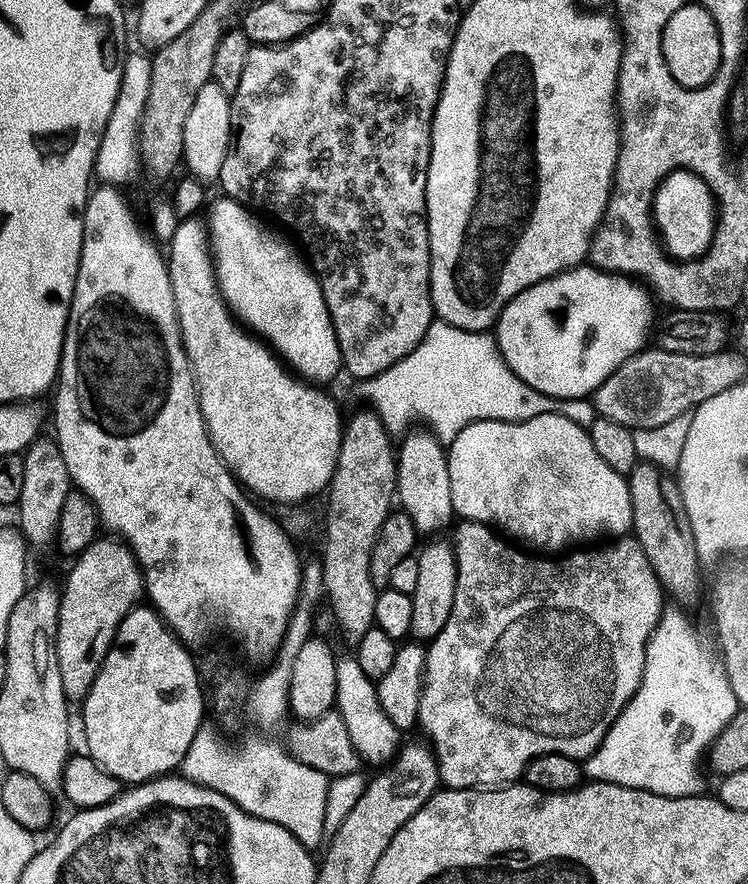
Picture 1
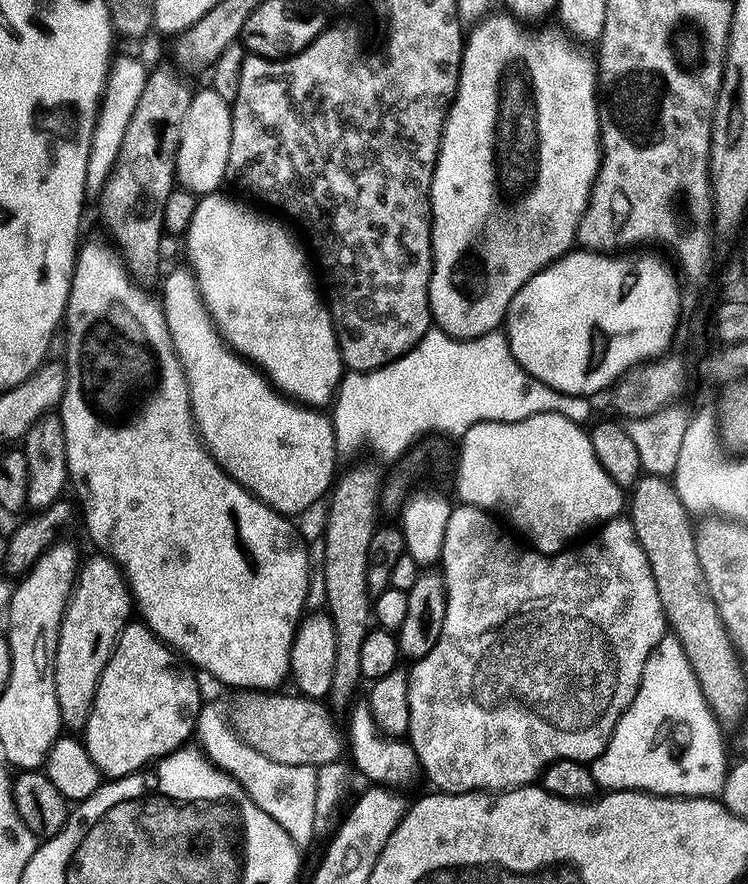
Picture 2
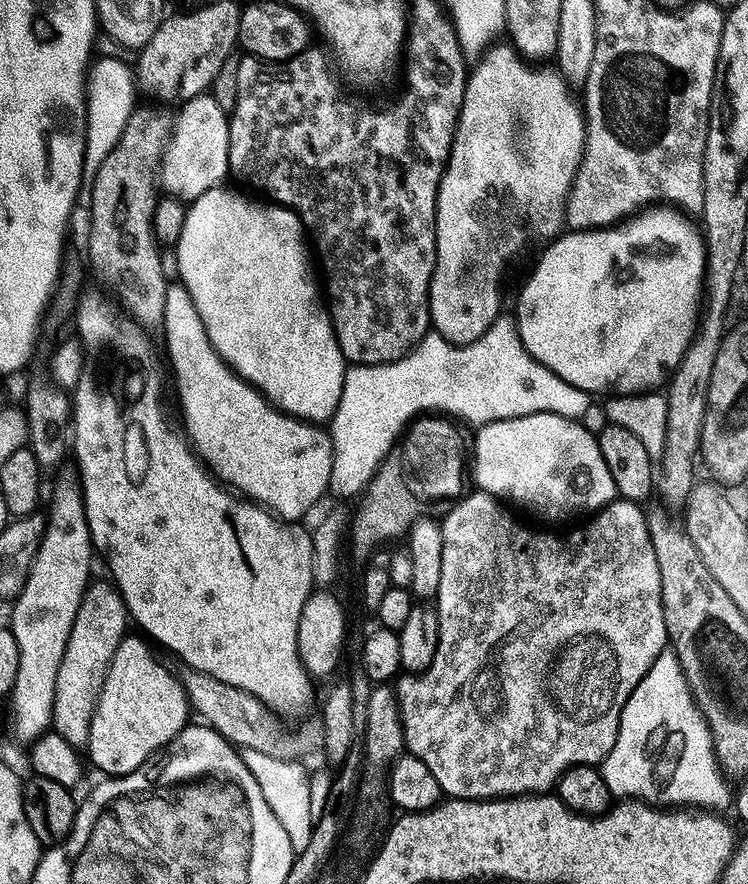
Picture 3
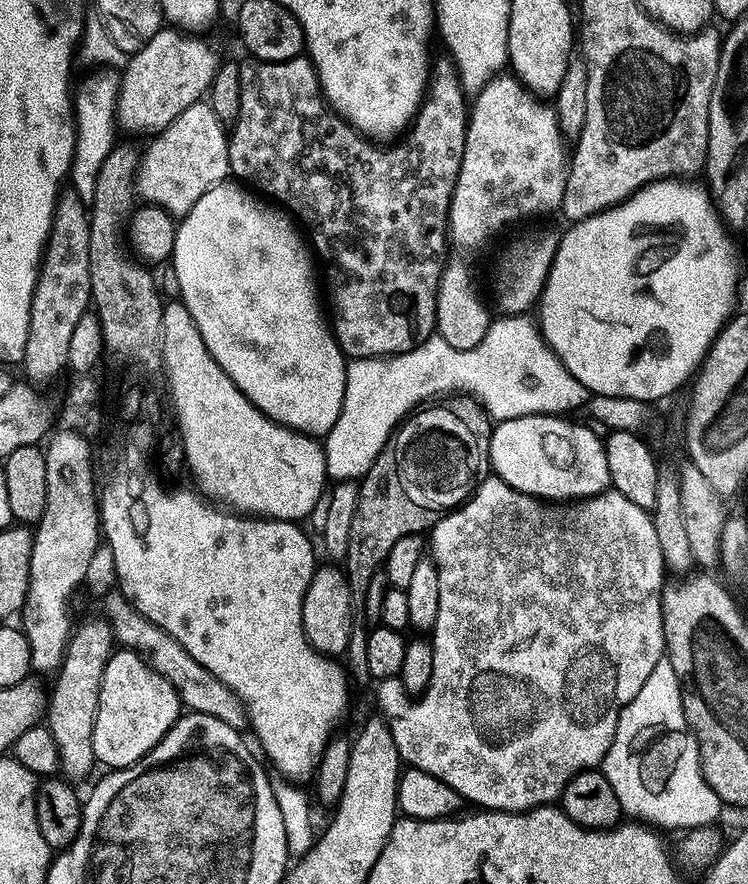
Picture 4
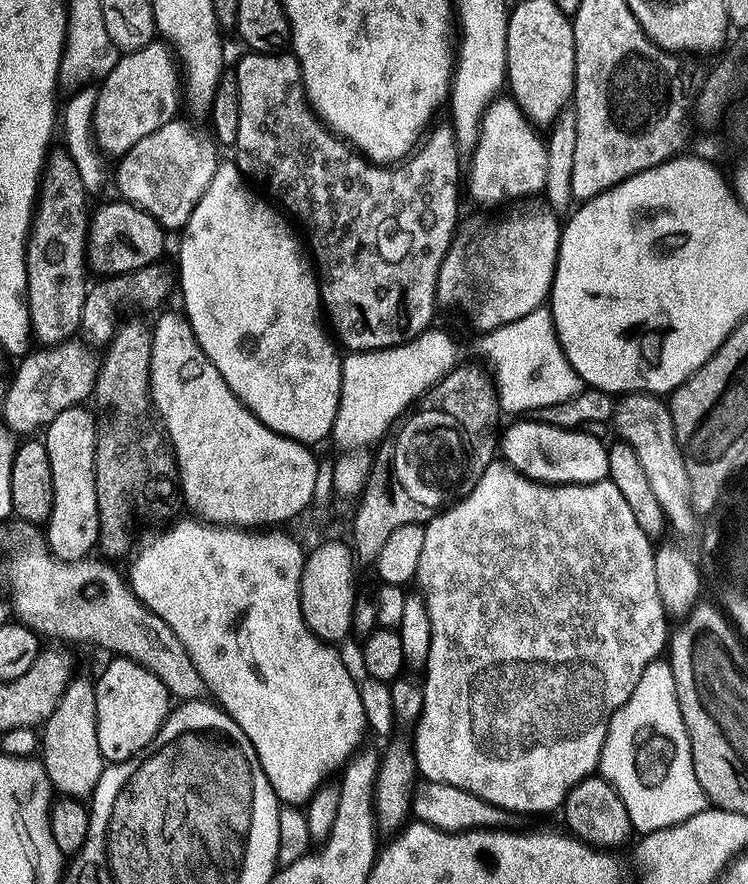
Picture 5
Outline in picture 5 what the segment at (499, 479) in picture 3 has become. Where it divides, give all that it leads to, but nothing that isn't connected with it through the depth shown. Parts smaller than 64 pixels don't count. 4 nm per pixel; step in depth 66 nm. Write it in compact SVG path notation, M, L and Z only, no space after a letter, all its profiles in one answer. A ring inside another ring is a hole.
M530 418L517 419L520 421L510 425L508 429L505 427L499 437L499 451L510 467L517 468L524 476L529 476L531 480L539 480L542 484L593 484L608 479L608 450L605 441L591 436L588 430L559 428L556 424L544 423L540 418L526 419Z

